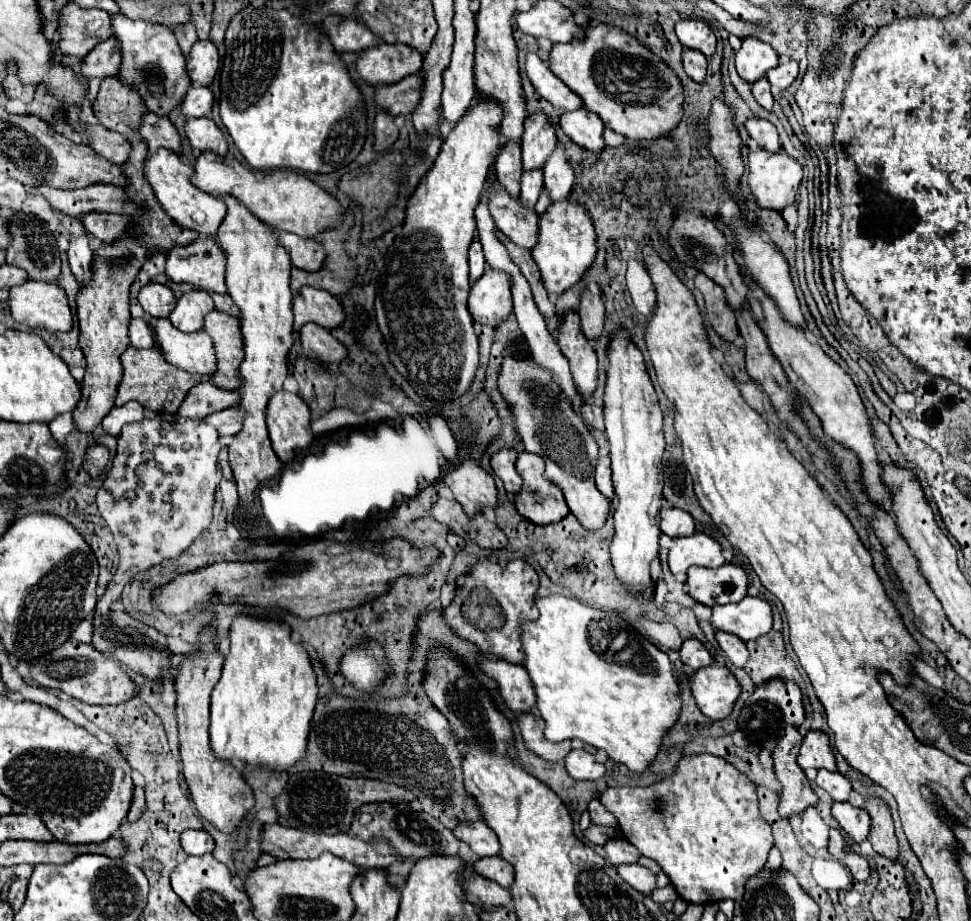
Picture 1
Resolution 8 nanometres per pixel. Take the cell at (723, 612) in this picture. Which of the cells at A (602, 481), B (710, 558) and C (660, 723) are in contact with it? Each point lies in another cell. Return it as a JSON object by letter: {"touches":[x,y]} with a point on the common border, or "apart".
{"A":"apart","B":"apart","C":"apart"}

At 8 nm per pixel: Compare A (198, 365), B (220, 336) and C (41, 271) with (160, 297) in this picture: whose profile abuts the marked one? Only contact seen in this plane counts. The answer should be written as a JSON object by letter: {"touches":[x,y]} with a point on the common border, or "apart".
{"A":{"touches":[156,316]},"B":"apart","C":"apart"}

